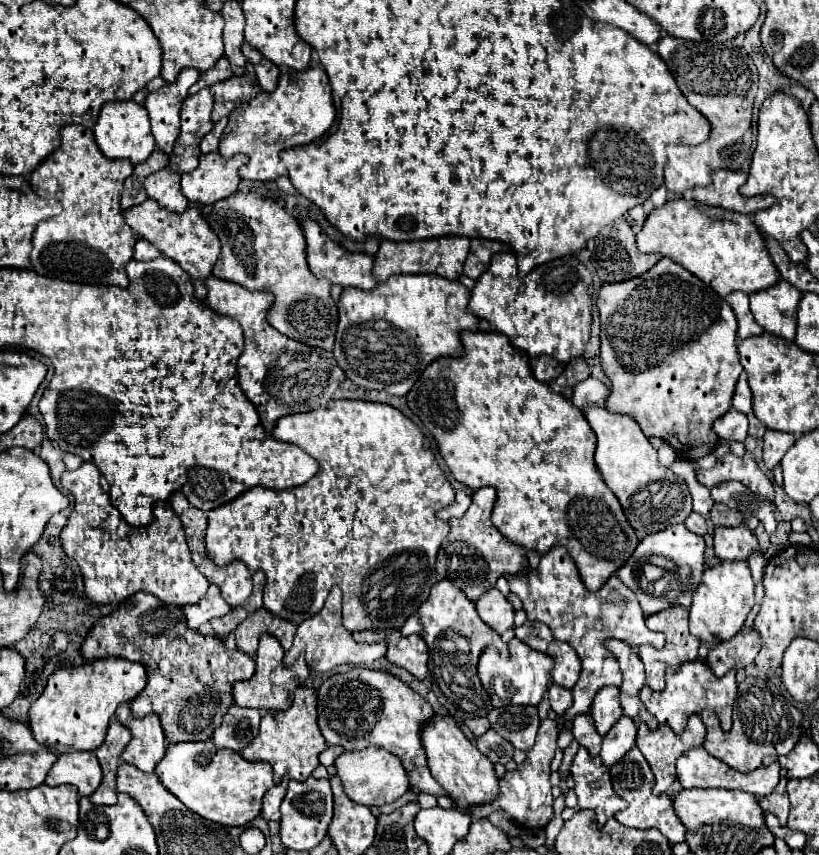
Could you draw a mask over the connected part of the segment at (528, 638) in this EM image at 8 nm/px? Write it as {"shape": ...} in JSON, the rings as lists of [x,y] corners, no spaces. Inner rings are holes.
{"shape":[[[526,621],[520,627],[514,627],[514,633],[520,641],[524,641],[528,647],[536,651],[546,651],[550,641],[554,639],[550,633],[550,627],[540,621]]]}

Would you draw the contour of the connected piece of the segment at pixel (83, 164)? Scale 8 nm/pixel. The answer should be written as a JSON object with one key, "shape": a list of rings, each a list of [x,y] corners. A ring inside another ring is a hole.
{"shape":[[[66,125],[66,129],[62,129],[60,149],[52,153],[46,161],[42,161],[42,165],[32,173],[30,179],[30,185],[34,189],[40,187],[40,181],[58,183],[56,197],[64,207],[64,211],[58,217],[42,221],[42,225],[38,225],[38,229],[34,231],[32,269],[36,273],[88,285],[116,285],[116,287],[128,285],[126,263],[132,259],[134,245],[140,237],[126,225],[120,209],[120,197],[122,197],[124,179],[132,173],[132,169],[134,165],[130,161],[110,161],[108,157],[104,157],[94,141],[92,129],[86,129],[82,125]]]}

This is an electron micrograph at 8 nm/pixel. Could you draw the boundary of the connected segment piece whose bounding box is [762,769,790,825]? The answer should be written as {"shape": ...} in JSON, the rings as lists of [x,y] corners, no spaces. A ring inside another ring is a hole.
{"shape":[[[786,769],[780,771],[780,783],[778,787],[768,795],[768,797],[762,797],[768,805],[768,811],[774,813],[778,819],[780,819],[780,825],[786,825],[786,819],[788,819],[788,807],[790,807],[790,801],[788,801],[788,793],[786,793]]]}

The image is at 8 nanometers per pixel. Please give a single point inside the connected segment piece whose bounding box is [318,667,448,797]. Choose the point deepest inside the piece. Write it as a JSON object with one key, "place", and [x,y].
{"place":[359,708]}

